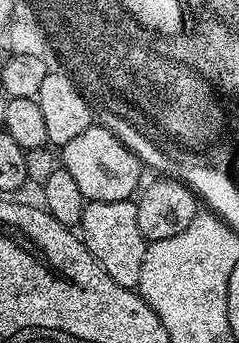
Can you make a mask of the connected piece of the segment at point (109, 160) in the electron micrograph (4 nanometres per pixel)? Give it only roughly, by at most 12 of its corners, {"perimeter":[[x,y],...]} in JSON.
{"perimeter":[[92,123],[62,145],[84,202],[125,201],[141,162]]}

